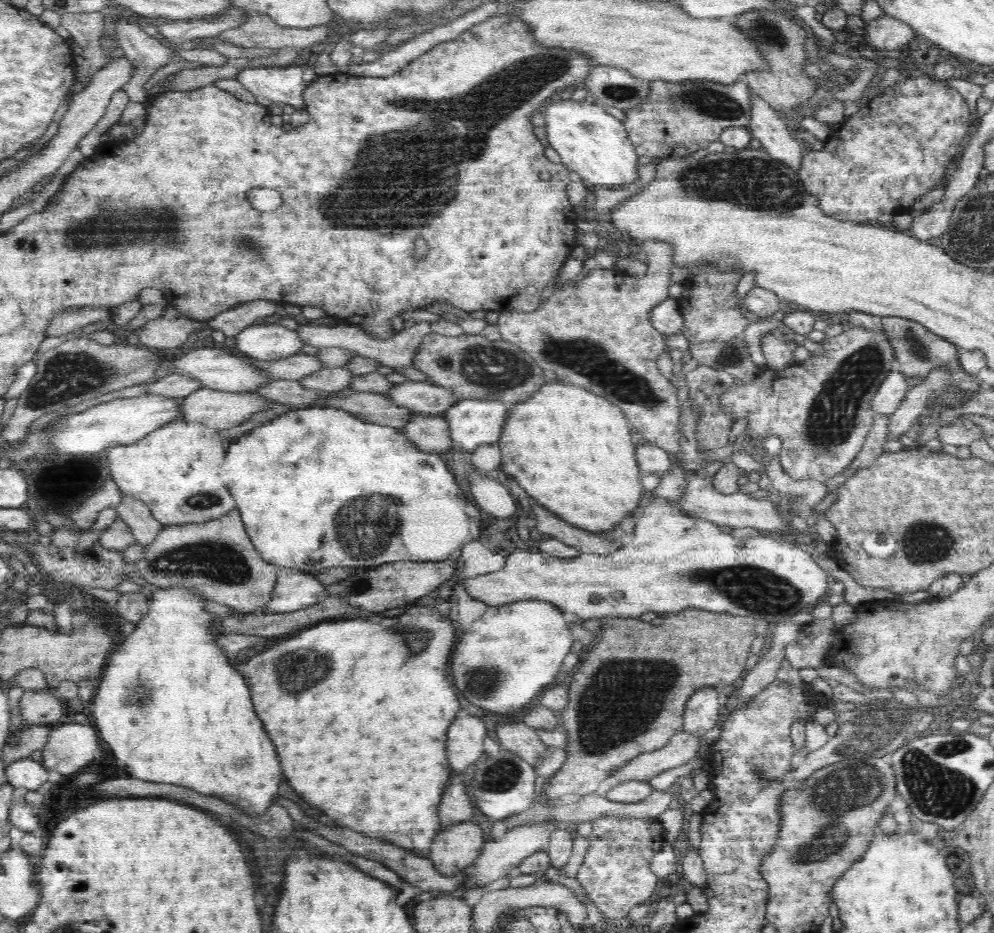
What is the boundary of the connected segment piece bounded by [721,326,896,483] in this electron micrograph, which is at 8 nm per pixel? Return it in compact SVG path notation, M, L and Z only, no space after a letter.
M849 326L839 336L826 337L820 344L823 351L812 354L806 361L790 364L778 371L764 368L750 382L736 380L733 388L728 389L721 397L721 408L724 413L732 415L732 424L739 418L747 418L745 430L747 438L743 445L750 456L758 458L756 444L760 440L777 436L781 440L780 465L790 478L814 479L829 483L860 452L873 423L874 396L889 371L892 371L892 360L896 356L895 349L887 340L886 331L882 329L868 330L860 326Z

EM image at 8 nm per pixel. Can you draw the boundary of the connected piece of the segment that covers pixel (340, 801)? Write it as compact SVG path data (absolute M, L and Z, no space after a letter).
M356 618L356 620L346 620L344 622L324 622L318 626L312 625L306 629L301 629L292 638L282 639L273 647L262 651L247 661L238 661L235 667L244 672L244 678L248 680L252 688L252 702L256 704L256 714L260 720L264 720L264 726L268 728L268 736L272 736L272 742L276 744L276 752L280 756L282 772L288 778L290 786L302 796L304 802L312 802L310 806L320 808L324 814L334 818L340 826L348 826L350 830L354 828L360 834L372 836L372 838L382 838L388 840L398 847L406 848L410 851L425 854L426 848L441 828L438 820L438 804L444 794L446 784L450 782L450 766L446 760L446 730L452 724L452 720L458 716L460 704L456 698L454 688L448 682L446 668L448 668L448 658L452 654L452 644L446 644L446 654L442 656L432 650L422 650L414 654L410 646L406 644L404 636L396 634L392 628L382 628L380 624Z

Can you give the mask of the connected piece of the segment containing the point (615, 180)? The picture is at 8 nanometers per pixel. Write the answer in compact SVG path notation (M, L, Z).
M556 100L542 112L546 119L546 136L562 162L590 185L622 186L638 180L638 153L623 121L610 115L597 102Z

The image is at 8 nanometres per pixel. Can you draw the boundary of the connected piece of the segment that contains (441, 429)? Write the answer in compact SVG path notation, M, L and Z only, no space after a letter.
M415 415L399 430L421 451L440 454L456 449L456 443L450 437L450 425L441 415Z

